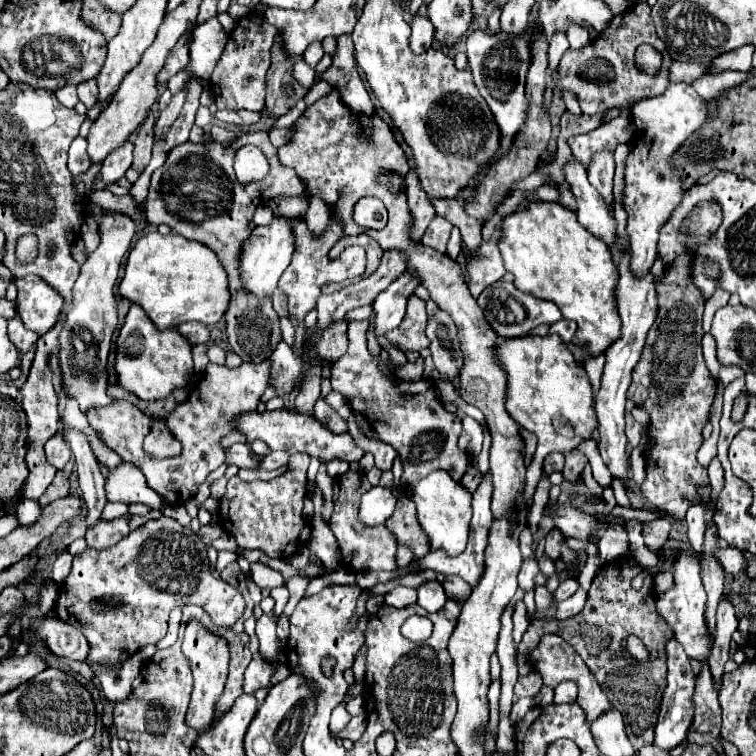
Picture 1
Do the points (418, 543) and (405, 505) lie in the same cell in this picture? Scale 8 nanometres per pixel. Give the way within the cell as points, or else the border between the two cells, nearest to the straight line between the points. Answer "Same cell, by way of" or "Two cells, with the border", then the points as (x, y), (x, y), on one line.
Same cell, by way of (414, 533)

